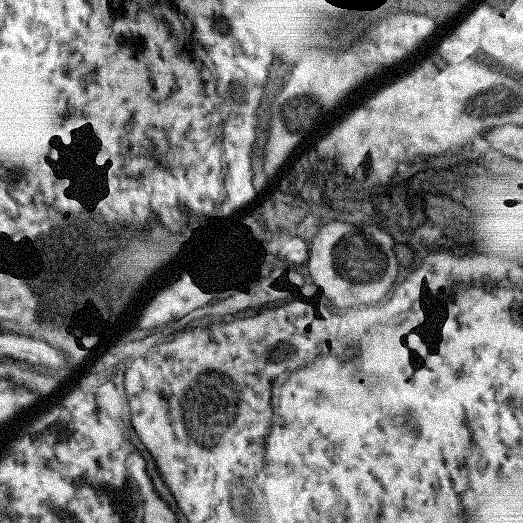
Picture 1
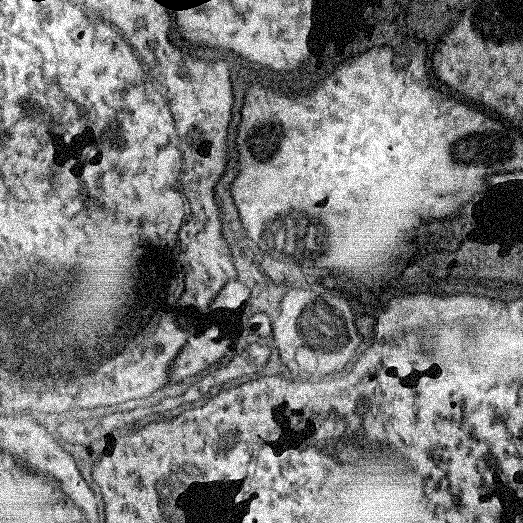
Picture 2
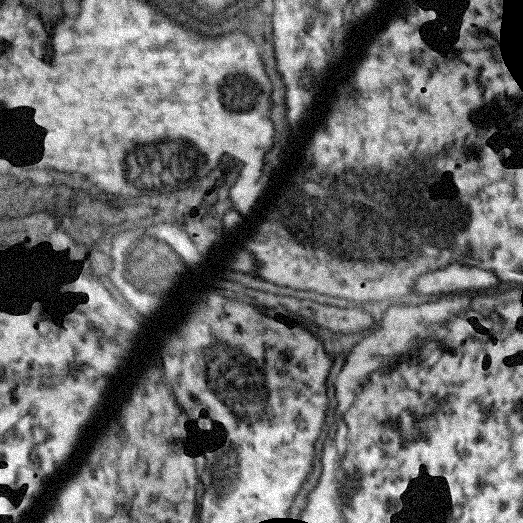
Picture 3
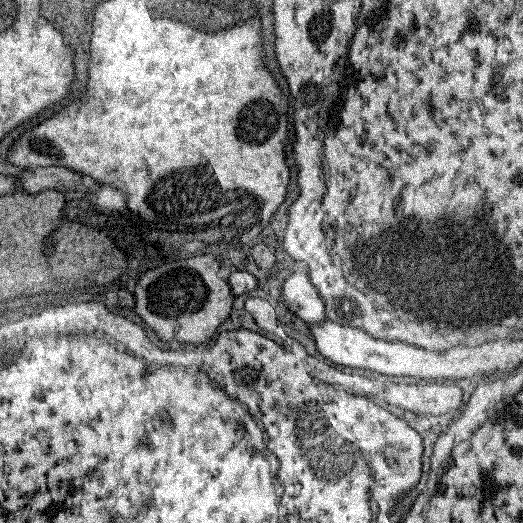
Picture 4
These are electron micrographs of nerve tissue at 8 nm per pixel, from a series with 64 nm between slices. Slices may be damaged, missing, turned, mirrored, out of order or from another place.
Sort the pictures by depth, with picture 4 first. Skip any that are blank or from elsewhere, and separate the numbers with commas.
4, 1, 3, 2

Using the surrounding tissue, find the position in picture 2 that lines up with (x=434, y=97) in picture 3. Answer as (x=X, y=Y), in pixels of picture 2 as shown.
(x=12, y=198)

